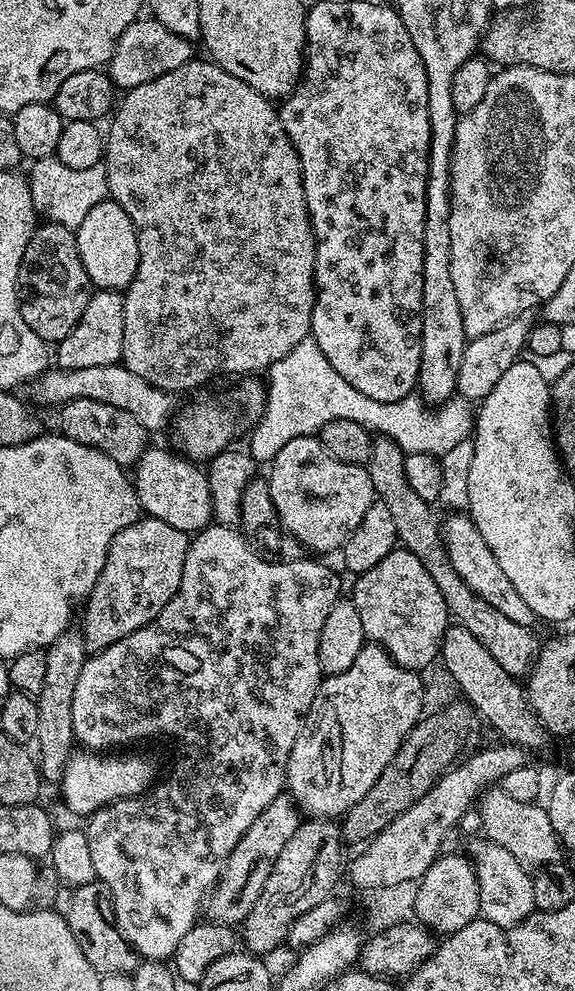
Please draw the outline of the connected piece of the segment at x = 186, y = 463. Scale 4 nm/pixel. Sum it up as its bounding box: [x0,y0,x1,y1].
[134,446,214,534]

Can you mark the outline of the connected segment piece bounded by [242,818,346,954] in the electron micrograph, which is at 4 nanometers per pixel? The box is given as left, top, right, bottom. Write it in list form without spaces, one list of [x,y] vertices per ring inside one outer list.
[[[308,818],[300,823],[282,854],[278,854],[270,878],[266,878],[262,894],[258,894],[258,902],[254,902],[254,910],[242,921],[242,944],[247,951],[253,954],[274,951],[287,941],[294,918],[306,914],[306,910],[318,906],[318,902],[337,891],[336,883],[340,874],[342,878],[342,865],[346,860],[344,848],[342,828],[335,819]]]

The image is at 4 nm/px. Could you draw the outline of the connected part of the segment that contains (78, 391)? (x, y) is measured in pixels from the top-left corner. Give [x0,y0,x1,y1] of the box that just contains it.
[30,362,178,434]

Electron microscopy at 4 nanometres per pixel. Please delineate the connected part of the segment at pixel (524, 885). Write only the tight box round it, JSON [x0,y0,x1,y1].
[466,839,536,928]

